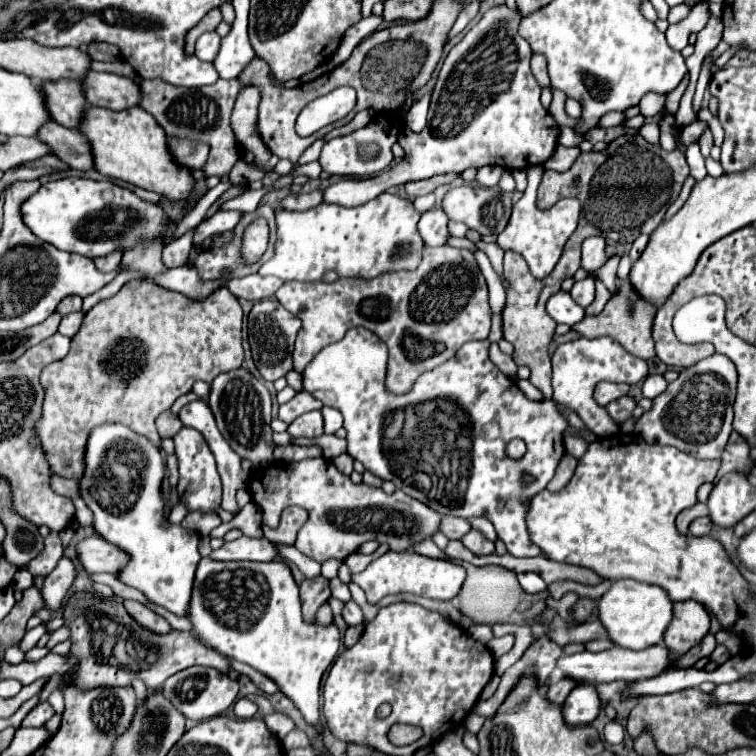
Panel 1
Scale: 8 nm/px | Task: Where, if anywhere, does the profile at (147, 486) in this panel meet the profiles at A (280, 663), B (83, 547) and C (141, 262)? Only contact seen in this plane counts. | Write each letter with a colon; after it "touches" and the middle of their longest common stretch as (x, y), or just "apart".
A: touches (193, 587)
B: touches (118, 548)
C: touches (112, 422)

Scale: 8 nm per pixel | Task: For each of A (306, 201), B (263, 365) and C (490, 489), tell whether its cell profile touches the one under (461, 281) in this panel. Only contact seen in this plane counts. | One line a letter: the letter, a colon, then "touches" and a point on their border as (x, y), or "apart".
A: apart
B: touches (298, 329)
C: touches (388, 356)

